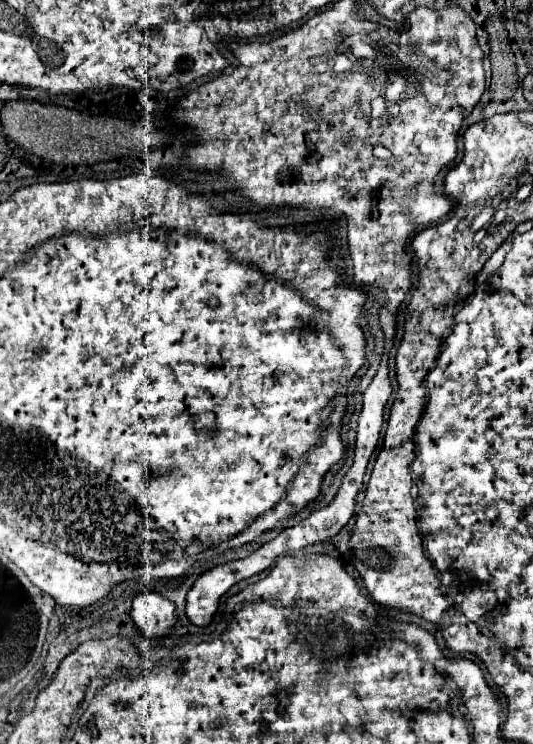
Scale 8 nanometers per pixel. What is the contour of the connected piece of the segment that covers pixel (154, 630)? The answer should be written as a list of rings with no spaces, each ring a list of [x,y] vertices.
[[[138,593],[132,605],[132,617],[136,625],[142,629],[144,637],[156,641],[156,637],[164,637],[170,627],[176,623],[174,603],[162,597],[160,593]]]

